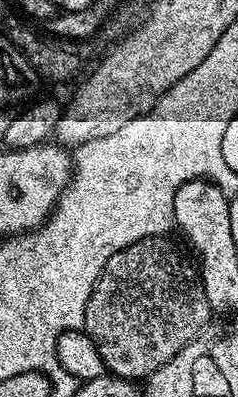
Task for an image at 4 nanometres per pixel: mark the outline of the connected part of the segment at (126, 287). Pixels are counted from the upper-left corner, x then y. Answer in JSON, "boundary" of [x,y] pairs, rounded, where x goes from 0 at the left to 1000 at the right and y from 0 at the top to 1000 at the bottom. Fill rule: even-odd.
{"boundary":[[[672,594],[576,605],[508,635],[458,645],[391,736],[357,766],[345,829],[391,856],[437,924],[492,952],[613,957],[660,927],[710,917],[727,897],[761,887],[853,839],[895,801],[895,783],[866,756],[861,725],[840,710],[840,685],[807,662],[752,642],[752,630],[714,610],[714,597]]]}

